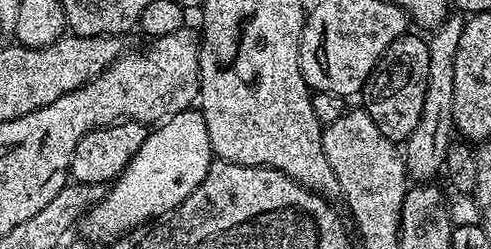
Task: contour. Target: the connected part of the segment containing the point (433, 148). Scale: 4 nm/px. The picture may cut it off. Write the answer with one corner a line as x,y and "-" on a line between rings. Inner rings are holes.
449,16
440,26
434,27
427,47
429,48
429,88
425,96
425,108
417,128
408,136
405,143
407,173
416,183
427,184
444,169
447,150
453,141
453,74
457,64
457,50
461,48
464,19

